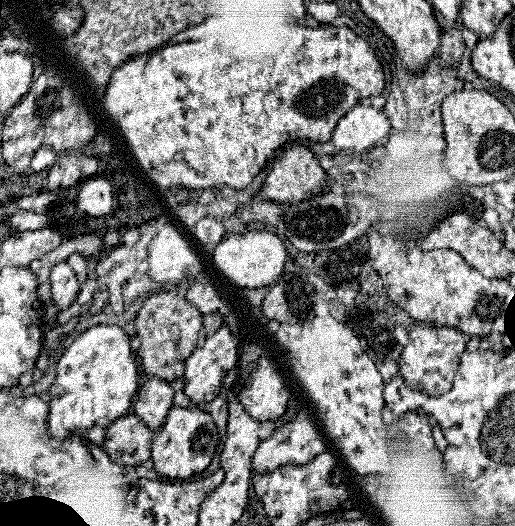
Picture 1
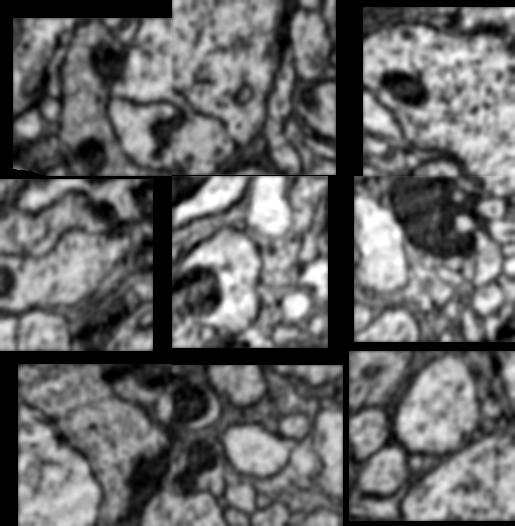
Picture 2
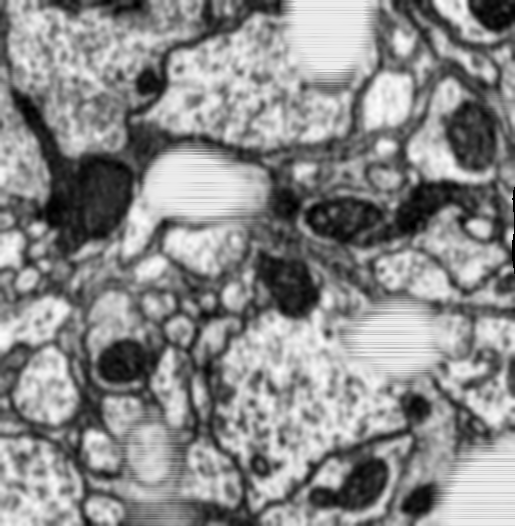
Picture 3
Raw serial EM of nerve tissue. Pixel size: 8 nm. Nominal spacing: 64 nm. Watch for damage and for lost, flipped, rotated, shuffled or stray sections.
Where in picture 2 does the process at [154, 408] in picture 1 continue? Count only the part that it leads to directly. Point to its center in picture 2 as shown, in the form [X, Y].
[367, 429]

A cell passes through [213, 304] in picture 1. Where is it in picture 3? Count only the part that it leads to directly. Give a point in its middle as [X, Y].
[156, 305]

